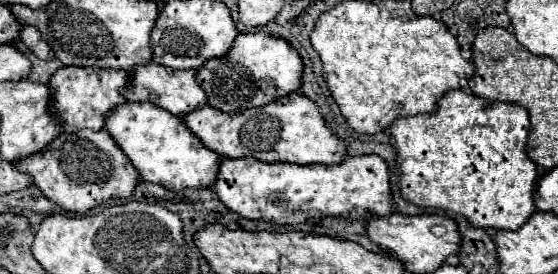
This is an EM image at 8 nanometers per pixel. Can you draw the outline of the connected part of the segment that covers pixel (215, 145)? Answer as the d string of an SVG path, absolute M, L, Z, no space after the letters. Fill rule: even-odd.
M298 92L240 114L224 114L206 104L192 110L192 114L186 114L182 120L188 130L194 132L202 144L214 150L218 156L252 156L264 162L294 164L338 164L346 158L346 144L338 140L324 124L318 106Z

